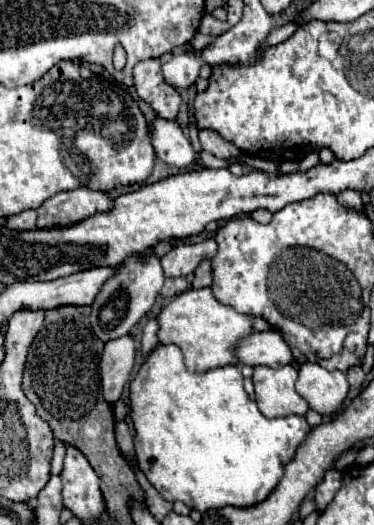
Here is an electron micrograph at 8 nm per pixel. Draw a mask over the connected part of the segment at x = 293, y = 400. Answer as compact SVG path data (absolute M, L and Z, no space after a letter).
M284 365L278 369L272 367L254 367L254 391L258 409L274 419L288 415L306 415L308 403L296 393L294 383L298 379L298 371L294 365Z

